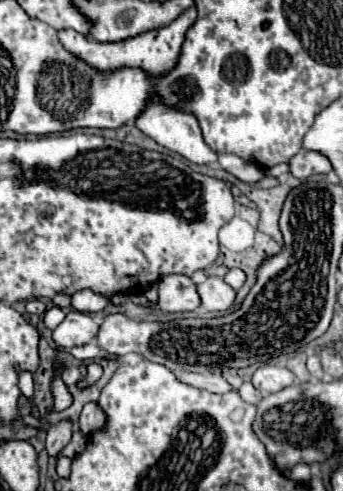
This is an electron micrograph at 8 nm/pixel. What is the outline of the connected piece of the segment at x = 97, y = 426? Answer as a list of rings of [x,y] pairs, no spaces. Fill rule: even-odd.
[[[90,401],[90,403],[86,403],[82,407],[80,417],[78,417],[78,425],[80,425],[80,431],[84,435],[90,435],[94,431],[100,431],[106,425],[106,413],[100,409],[98,403]]]

